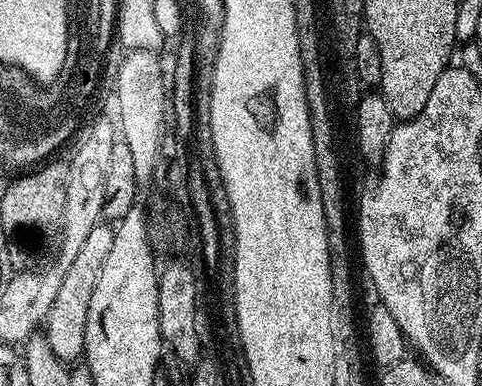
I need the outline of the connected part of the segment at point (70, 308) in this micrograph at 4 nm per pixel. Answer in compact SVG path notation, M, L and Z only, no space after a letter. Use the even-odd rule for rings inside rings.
M100 223L92 227L88 239L76 254L72 267L68 267L68 275L64 275L64 283L60 283L60 291L56 291L56 303L48 311L44 322L44 335L59 359L67 363L73 357L81 358L84 353L84 327L90 318L92 291L96 288L96 279L100 279L100 267L104 267L104 259L108 259L108 250L112 248L114 225Z

